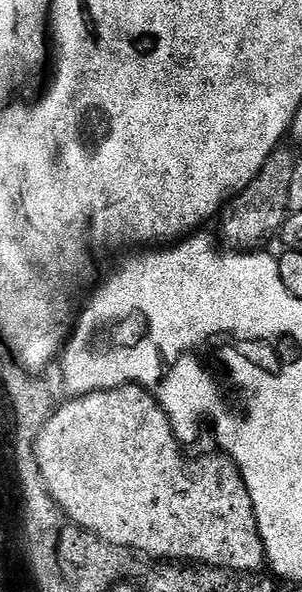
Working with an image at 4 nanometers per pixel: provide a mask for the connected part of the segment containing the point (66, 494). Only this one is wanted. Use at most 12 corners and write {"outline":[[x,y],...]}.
{"outline":[[134,385],[35,441],[74,526],[152,561],[264,570],[249,489]]}

